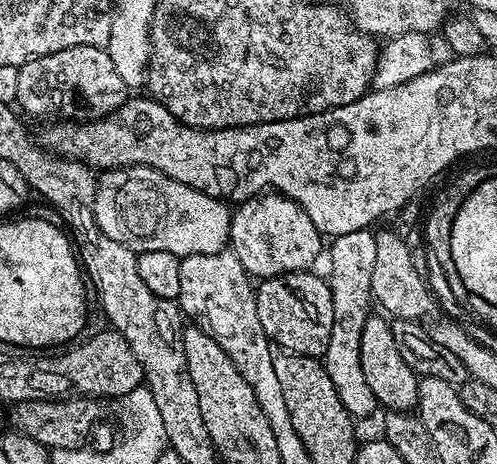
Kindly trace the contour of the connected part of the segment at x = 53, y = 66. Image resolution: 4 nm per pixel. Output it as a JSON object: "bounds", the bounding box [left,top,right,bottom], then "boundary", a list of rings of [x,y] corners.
{"bounds":[16,46,129,120],"boundary":[[[103,46],[66,48],[62,52],[50,52],[32,58],[18,67],[16,102],[25,115],[33,114],[36,118],[44,118],[47,114],[56,114],[52,116],[64,120],[105,118],[113,114],[129,94],[129,87],[125,86],[122,76],[118,76]]]}

